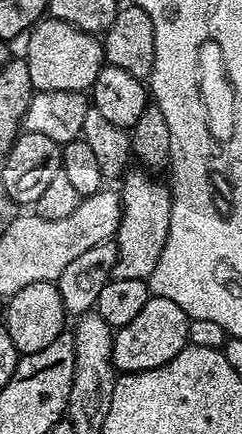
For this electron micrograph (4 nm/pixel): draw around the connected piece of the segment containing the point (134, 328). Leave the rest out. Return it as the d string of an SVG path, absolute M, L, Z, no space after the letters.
M151 297L145 304L145 308L141 308L141 313L132 322L114 331L111 359L116 371L132 374L161 368L161 364L169 364L173 356L177 356L189 345L187 341L188 321L186 312L177 308L173 300Z

